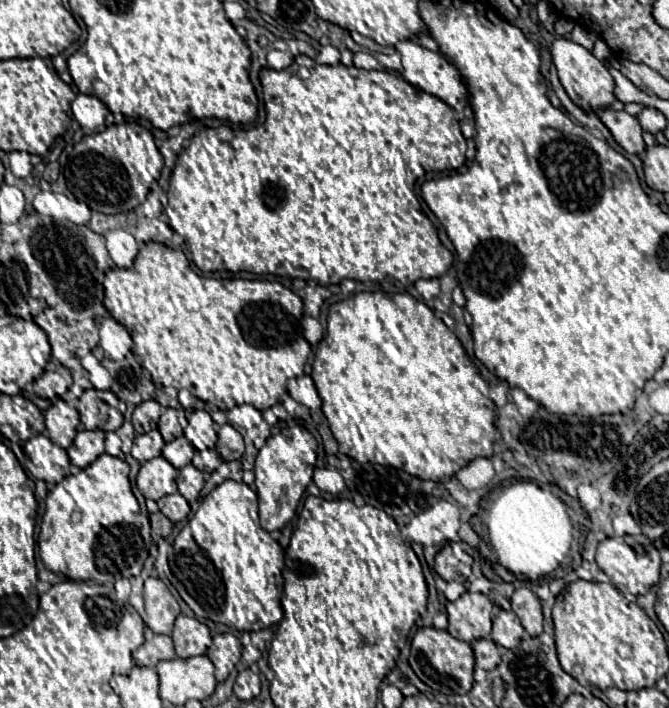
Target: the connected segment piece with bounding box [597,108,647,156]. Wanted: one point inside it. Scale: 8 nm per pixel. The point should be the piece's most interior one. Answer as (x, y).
(628, 134)

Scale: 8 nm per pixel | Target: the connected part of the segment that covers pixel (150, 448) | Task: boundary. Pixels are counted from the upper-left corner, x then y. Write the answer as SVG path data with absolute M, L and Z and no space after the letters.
M151 430L147 434L139 434L135 436L134 445L131 455L140 463L161 456L165 442L161 438L161 434L157 430Z

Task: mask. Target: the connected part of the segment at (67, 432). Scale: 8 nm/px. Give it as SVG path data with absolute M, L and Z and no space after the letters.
M57 400L47 412L45 412L45 426L47 426L47 434L49 438L63 446L69 448L81 428L81 420L79 420L79 412L75 410L73 404L65 402L65 400Z

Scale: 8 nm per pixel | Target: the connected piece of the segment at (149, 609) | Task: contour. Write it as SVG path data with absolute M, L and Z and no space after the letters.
M159 578L145 580L145 612L147 612L147 626L155 634L171 634L175 618L181 614L181 608L173 594Z

